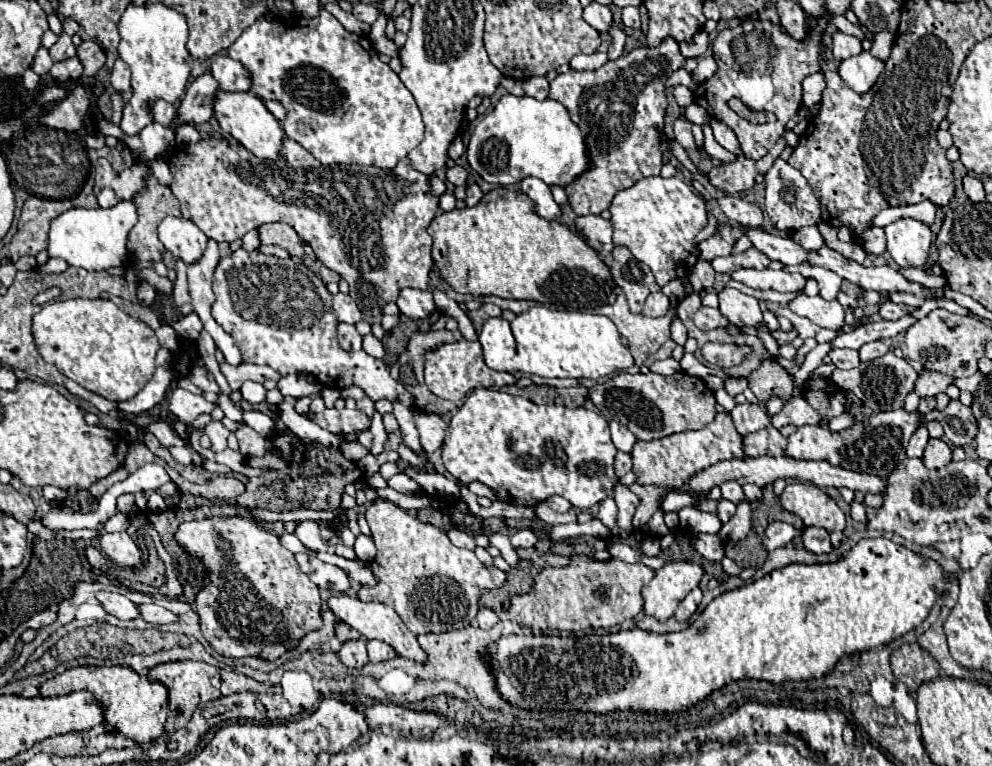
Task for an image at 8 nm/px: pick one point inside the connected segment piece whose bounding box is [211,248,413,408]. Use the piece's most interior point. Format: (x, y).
(279, 311)

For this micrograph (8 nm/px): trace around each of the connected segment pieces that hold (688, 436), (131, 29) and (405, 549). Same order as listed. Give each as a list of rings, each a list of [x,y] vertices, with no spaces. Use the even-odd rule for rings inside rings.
[[[727,412],[717,414],[715,420],[695,432],[681,432],[681,434],[671,434],[659,440],[651,442],[641,442],[631,450],[633,458],[633,472],[637,474],[639,484],[657,484],[657,486],[673,486],[679,488],[691,474],[719,462],[719,460],[729,460],[729,458],[745,458],[743,454],[743,436],[735,430],[733,420]]]
[[[145,2],[141,6],[129,4],[119,20],[119,56],[131,66],[133,78],[133,98],[127,102],[123,110],[123,120],[121,120],[121,130],[127,136],[135,136],[145,128],[147,124],[153,122],[153,114],[149,110],[151,102],[163,98],[167,102],[177,102],[185,94],[187,78],[189,78],[189,52],[187,52],[187,36],[189,36],[189,26],[185,16],[181,12],[165,6],[165,4],[151,4]]]
[[[379,498],[367,504],[365,518],[377,546],[377,556],[369,562],[377,584],[359,586],[357,598],[393,606],[413,634],[469,626],[479,610],[479,592],[483,588],[499,588],[505,582],[505,572],[495,566],[485,568],[475,552],[453,546],[445,530],[417,520],[393,502]]]

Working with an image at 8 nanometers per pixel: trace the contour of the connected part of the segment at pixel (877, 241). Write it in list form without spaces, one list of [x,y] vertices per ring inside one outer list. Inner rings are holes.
[[[867,228],[861,236],[863,242],[859,242],[859,246],[867,252],[867,254],[883,254],[885,252],[885,234],[883,228]]]

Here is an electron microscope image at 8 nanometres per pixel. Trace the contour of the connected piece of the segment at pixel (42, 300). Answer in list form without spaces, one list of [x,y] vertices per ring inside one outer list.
[[[52,287],[35,296],[34,299],[32,300],[32,303],[39,304],[39,306],[41,306],[41,304],[47,304],[47,302],[55,300],[60,295],[61,295],[60,289],[57,287]]]

